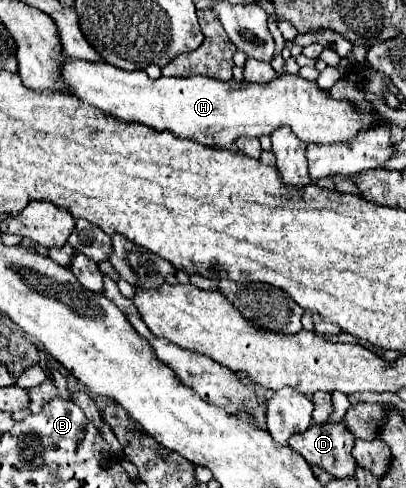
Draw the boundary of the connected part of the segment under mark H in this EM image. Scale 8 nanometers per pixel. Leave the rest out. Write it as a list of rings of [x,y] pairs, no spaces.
[[[67,58],[61,66],[61,80],[71,96],[99,108],[117,122],[137,122],[155,130],[167,130],[211,148],[227,148],[239,136],[259,138],[279,126],[289,126],[303,142],[345,142],[375,120],[373,116],[359,114],[347,100],[329,98],[329,92],[321,90],[315,82],[291,74],[263,86],[237,80],[219,82],[201,74],[151,80],[145,70],[129,72],[105,62]]]

